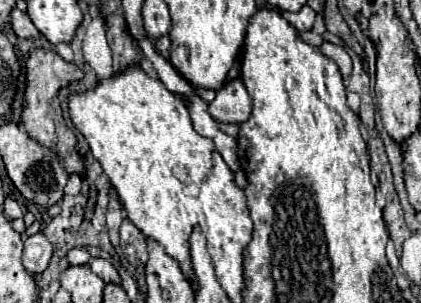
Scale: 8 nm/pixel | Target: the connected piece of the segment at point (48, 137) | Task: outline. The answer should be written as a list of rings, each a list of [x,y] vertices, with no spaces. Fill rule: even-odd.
[[[32,49],[26,57],[26,91],[24,91],[24,109],[22,109],[22,125],[26,127],[28,135],[42,143],[44,147],[50,147],[56,152],[60,162],[66,171],[70,173],[84,173],[80,155],[76,151],[76,135],[68,129],[62,117],[62,109],[58,109],[58,89],[66,87],[70,81],[82,79],[82,69],[74,63],[64,61],[58,53],[52,49]]]

